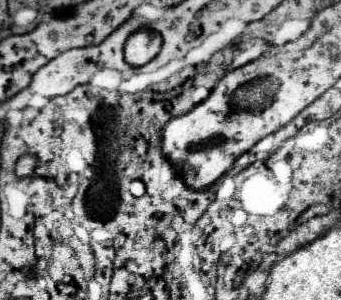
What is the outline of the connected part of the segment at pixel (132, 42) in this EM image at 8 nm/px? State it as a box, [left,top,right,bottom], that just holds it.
[124,29,162,67]

